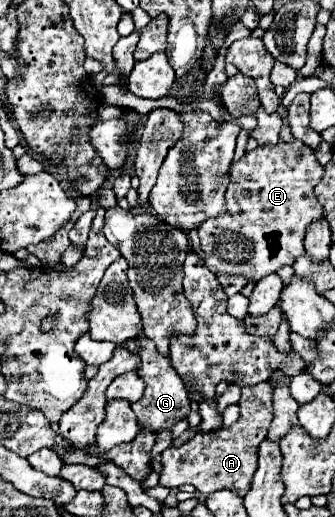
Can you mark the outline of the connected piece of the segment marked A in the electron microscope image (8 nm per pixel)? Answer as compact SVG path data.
M268 383L242 387L238 405L240 417L230 427L220 427L210 433L196 433L182 447L168 447L162 453L160 485L176 489L190 483L204 497L220 489L236 491L240 497L248 493L252 475L258 467L258 445L266 439L272 421L272 387Z

